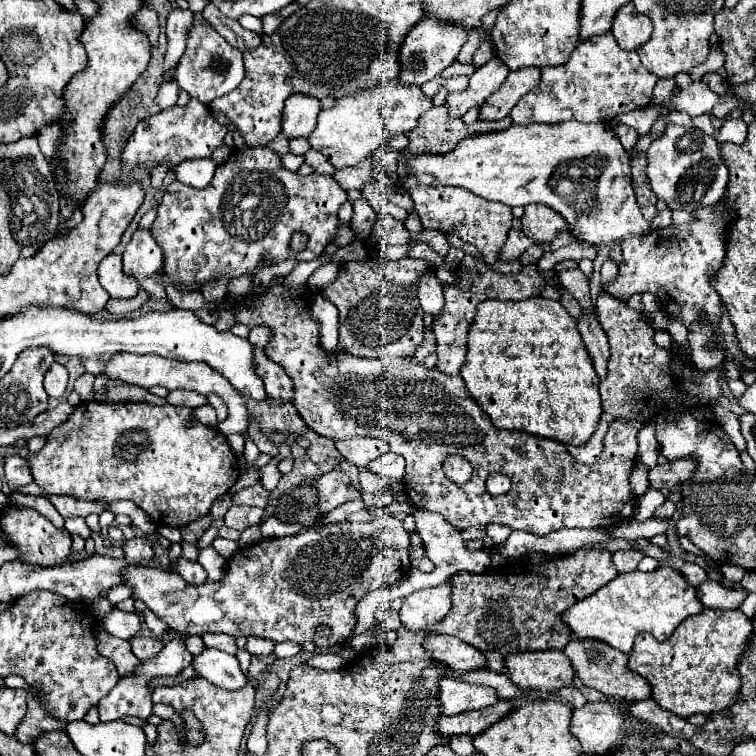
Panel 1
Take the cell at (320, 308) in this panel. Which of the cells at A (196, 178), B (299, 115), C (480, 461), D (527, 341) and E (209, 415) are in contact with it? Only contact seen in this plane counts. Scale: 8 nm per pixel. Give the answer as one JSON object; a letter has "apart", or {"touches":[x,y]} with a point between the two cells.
{"A":"apart","B":"apart","C":{"touches":[319,330]},"D":"apart","E":"apart"}

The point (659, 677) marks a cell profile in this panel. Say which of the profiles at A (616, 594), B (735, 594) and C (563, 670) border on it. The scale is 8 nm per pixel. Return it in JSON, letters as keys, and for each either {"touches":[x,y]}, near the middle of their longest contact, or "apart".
{"A":{"touches":[668,637]},"B":{"touches":[721,608]},"C":"apart"}

